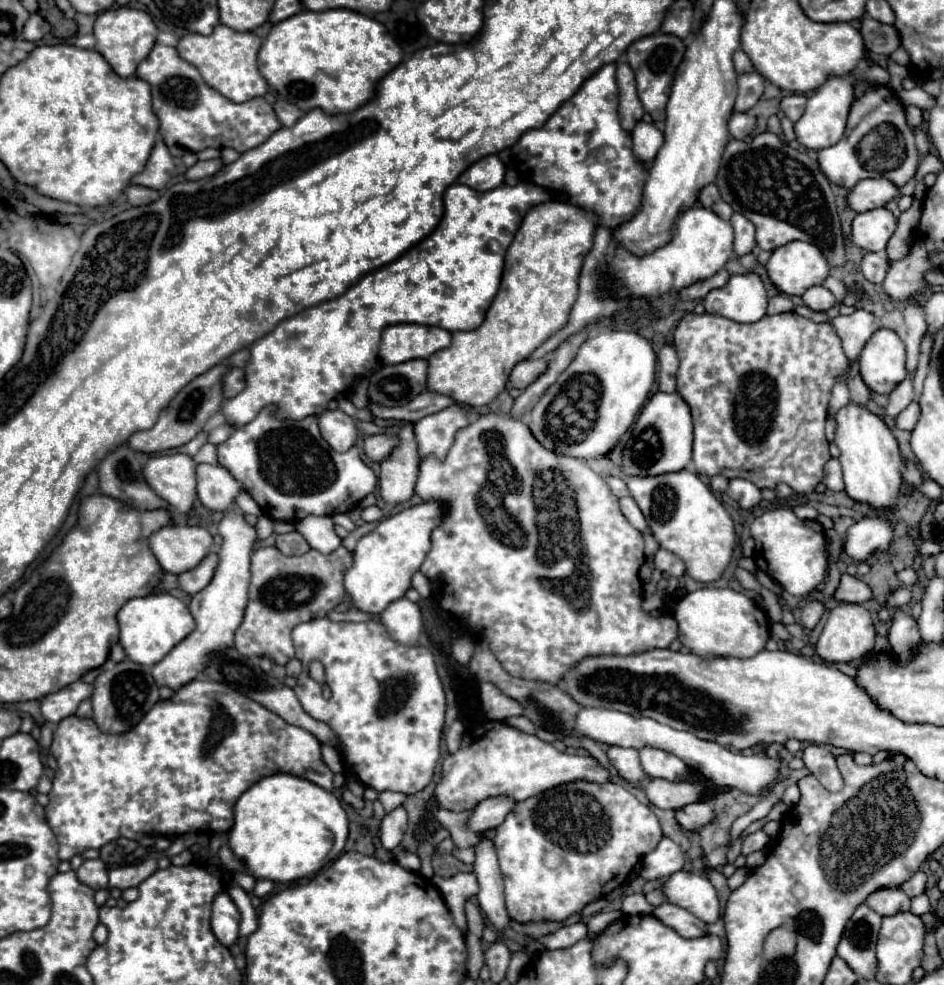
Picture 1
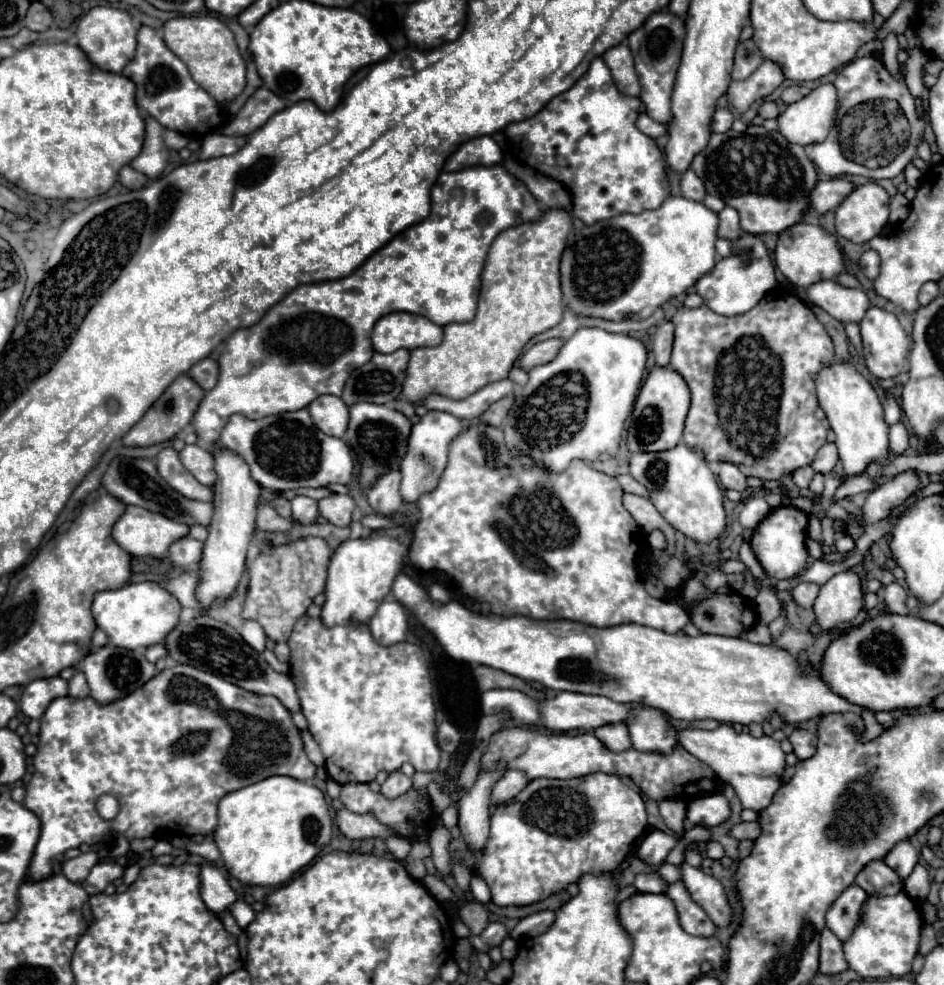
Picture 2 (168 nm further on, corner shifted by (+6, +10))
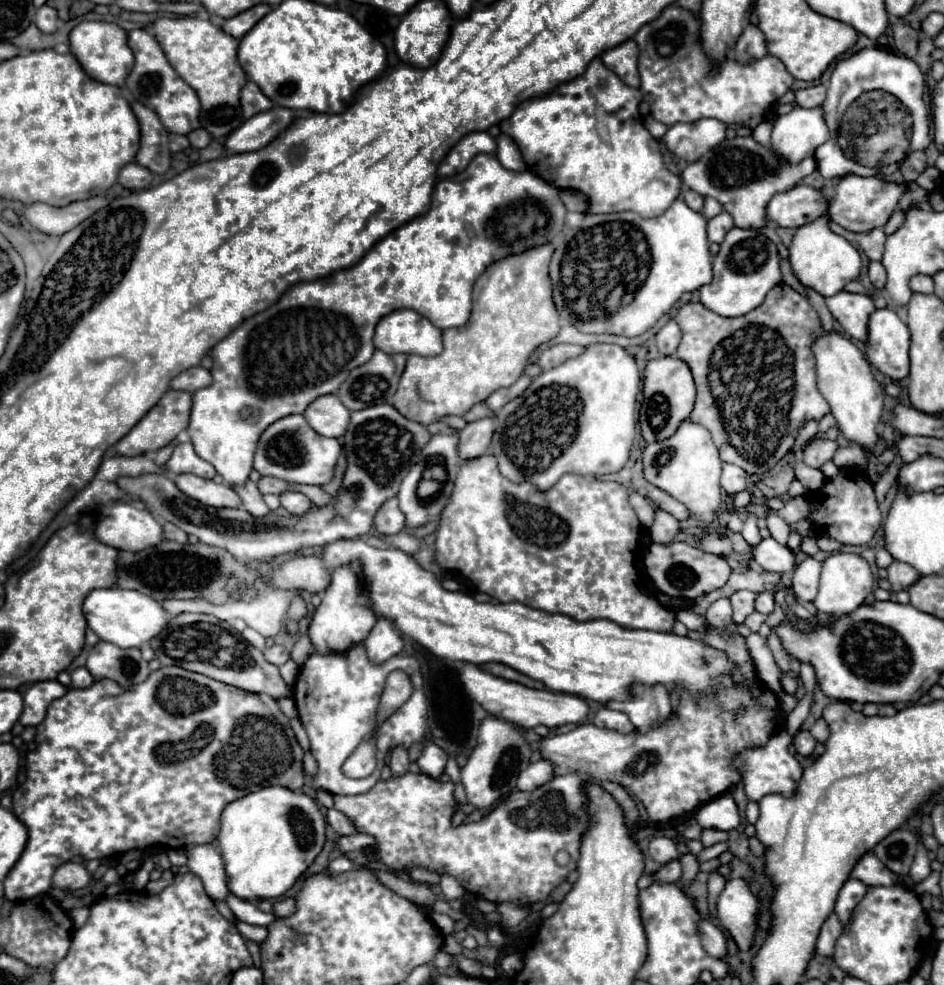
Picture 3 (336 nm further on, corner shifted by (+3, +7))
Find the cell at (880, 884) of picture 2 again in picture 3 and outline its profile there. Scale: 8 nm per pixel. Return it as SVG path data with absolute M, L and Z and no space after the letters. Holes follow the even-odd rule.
M873 853L863 855L855 869L851 871L853 879L861 879L861 883L865 883L867 887L877 887L877 885L895 885L899 883L899 877L893 875L893 871L889 871Z

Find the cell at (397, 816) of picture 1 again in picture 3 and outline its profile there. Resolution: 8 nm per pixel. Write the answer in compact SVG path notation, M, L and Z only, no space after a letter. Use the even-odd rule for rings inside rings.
M395 747L389 755L389 767L391 767L391 775L393 777L401 777L409 771L409 757L407 751L403 747Z

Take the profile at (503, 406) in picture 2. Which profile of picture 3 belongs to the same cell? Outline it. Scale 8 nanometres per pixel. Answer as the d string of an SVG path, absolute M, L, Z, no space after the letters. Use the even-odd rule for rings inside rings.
M483 417L479 421L467 423L459 439L461 459L471 459L471 457L487 453L491 437L493 437L493 419L495 417Z

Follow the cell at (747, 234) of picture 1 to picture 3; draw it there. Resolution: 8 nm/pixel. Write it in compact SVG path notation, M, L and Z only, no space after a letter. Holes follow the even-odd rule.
M727 211L707 221L707 237L711 243L721 243L721 239L725 239L725 235L729 233L729 229L733 229L733 217Z

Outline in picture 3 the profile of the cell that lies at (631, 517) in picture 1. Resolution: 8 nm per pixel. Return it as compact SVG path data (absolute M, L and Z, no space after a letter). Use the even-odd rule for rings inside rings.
M635 491L629 495L629 503L631 503L633 511L637 513L641 525L643 525L643 527L651 527L657 509L655 509L643 495L639 495L639 493L635 493Z

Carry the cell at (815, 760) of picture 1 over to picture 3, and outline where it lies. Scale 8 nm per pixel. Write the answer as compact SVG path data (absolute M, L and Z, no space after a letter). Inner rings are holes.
M799 731L793 737L793 745L795 745L795 749L797 749L799 755L811 755L813 749L815 749L815 745L817 745L817 741L811 737L809 731Z

